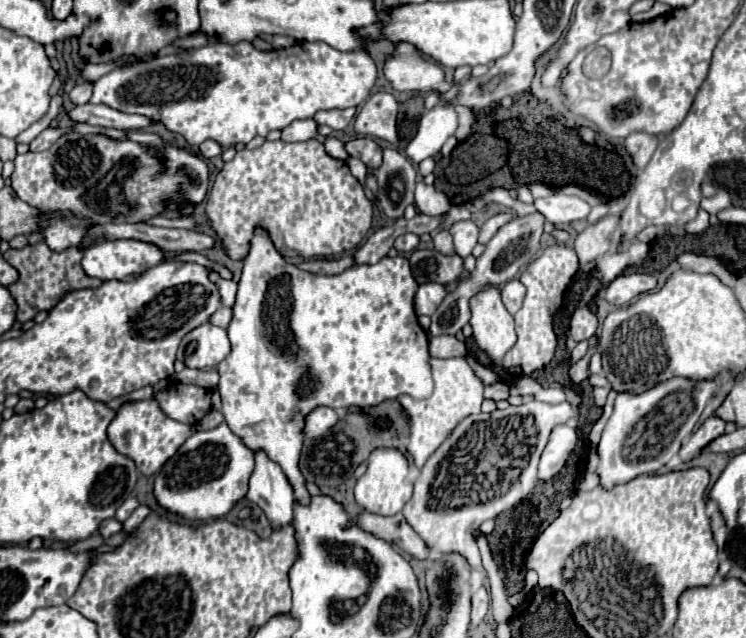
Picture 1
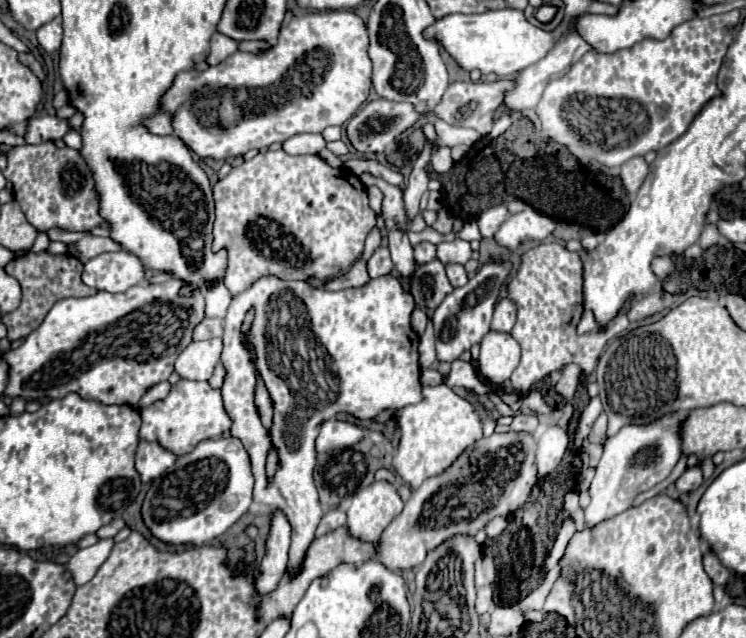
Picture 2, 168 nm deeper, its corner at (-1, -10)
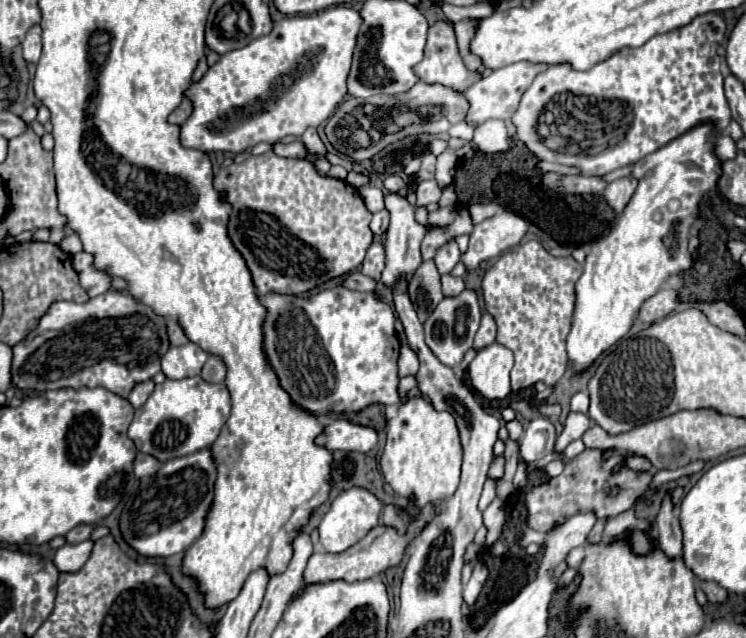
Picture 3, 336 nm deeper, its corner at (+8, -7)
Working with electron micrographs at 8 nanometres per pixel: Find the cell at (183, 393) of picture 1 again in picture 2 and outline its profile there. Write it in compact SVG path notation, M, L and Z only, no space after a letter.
M180 380L178 384L172 386L172 392L164 400L154 402L140 414L142 414L140 438L160 442L166 450L174 452L176 456L194 450L194 446L200 440L218 438L222 432L230 430L232 424L228 414L224 412L220 390L212 390L208 382L194 382L194 380Z

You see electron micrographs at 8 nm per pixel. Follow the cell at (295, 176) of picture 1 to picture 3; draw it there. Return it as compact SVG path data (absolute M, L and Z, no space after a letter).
M273 151L257 157L251 155L239 165L233 163L223 167L215 177L215 189L225 191L227 201L233 205L229 237L245 257L259 295L301 295L327 283L333 277L349 275L359 269L373 241L373 233L369 229L373 215L365 207L357 189L341 179L319 175L313 163L307 159L285 159L277 157Z

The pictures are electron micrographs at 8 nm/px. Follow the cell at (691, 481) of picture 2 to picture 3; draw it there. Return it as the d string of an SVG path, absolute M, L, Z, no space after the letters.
M665 495L663 505L661 505L661 511L657 515L655 533L657 533L657 545L659 545L659 549L669 559L681 557L681 549L683 549L683 543L681 543L681 527L679 527L679 519L675 517L673 503L671 503L671 497L669 495Z

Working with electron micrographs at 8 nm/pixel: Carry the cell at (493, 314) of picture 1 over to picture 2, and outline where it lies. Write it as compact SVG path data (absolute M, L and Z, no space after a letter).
M490 330L480 342L478 370L492 384L504 384L520 362L520 346L508 332Z

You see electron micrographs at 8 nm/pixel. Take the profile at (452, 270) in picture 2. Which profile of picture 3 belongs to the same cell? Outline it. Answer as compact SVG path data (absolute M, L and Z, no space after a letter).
M443 275L443 277L441 277L441 283L443 283L443 295L445 295L445 297L459 295L459 293L465 289L463 279L457 279L457 277L451 277L451 275Z

